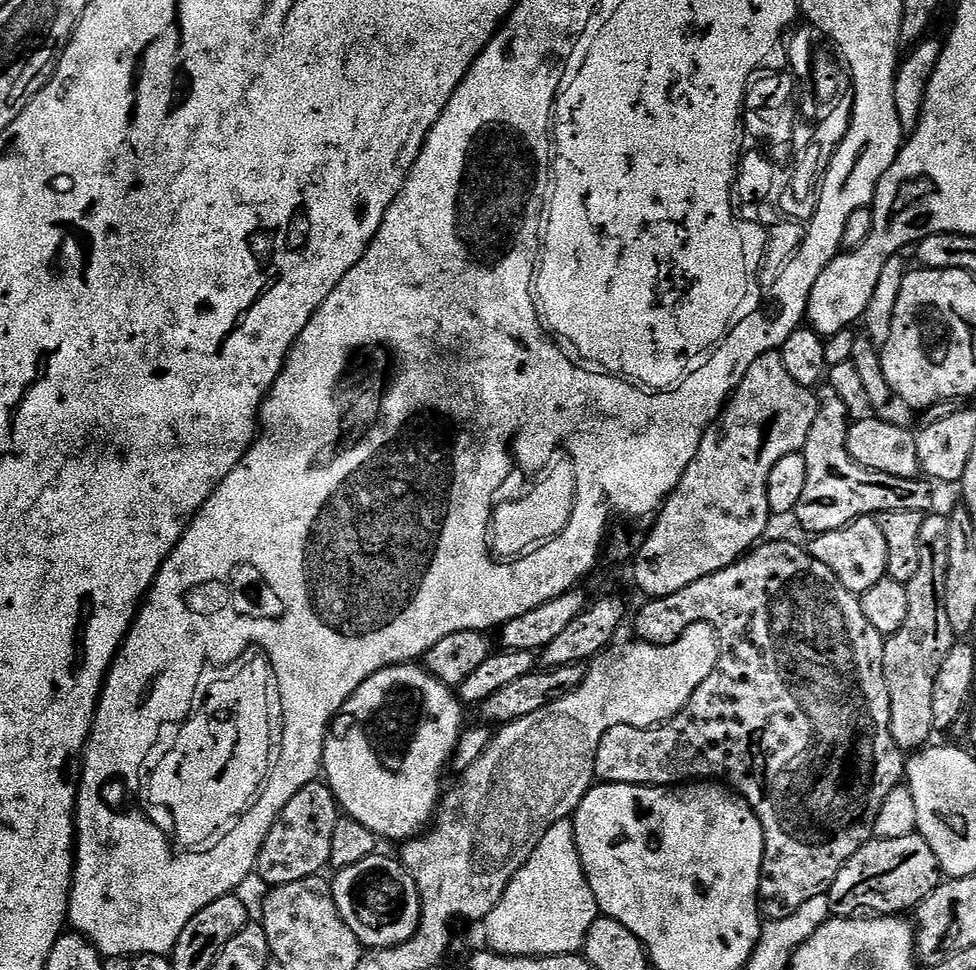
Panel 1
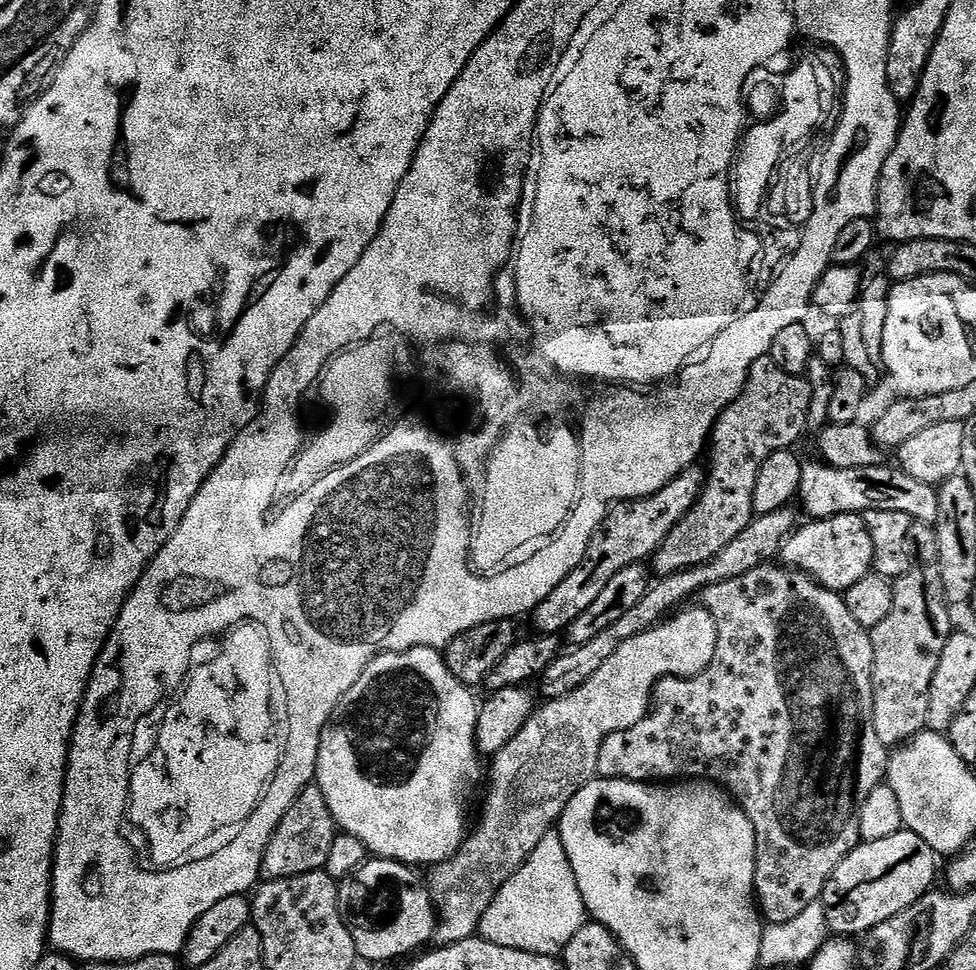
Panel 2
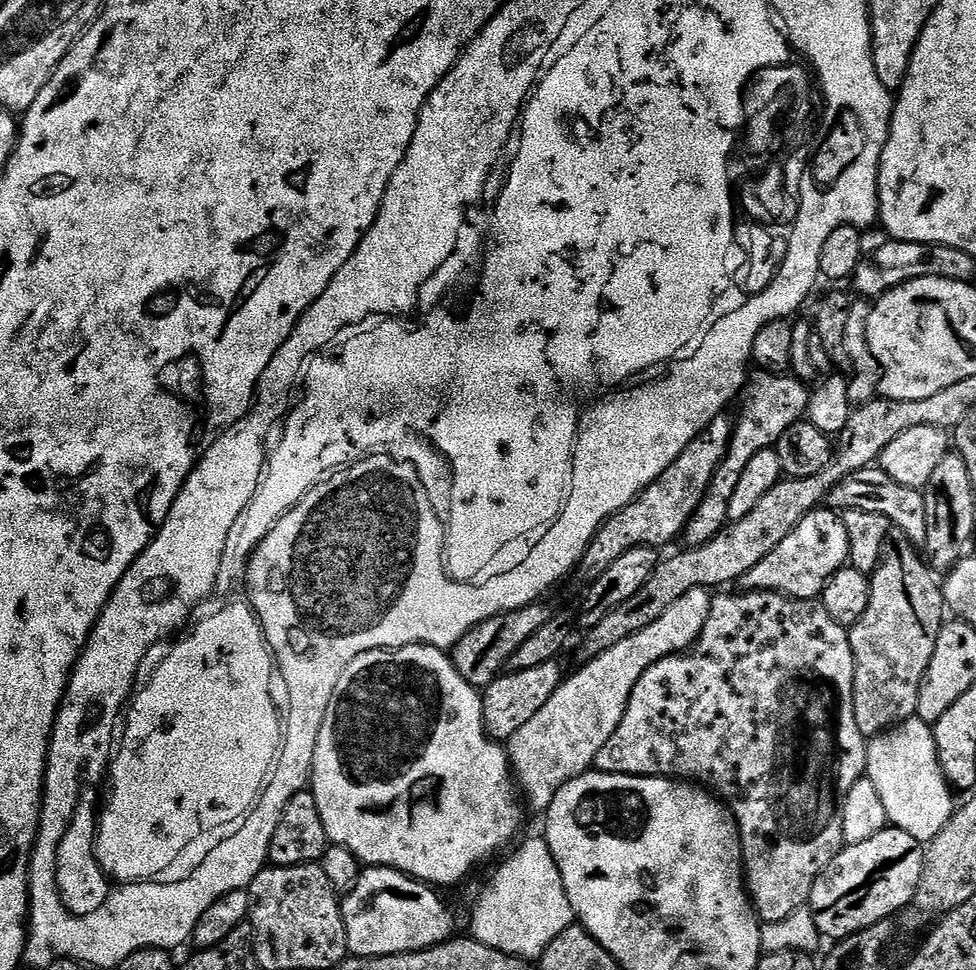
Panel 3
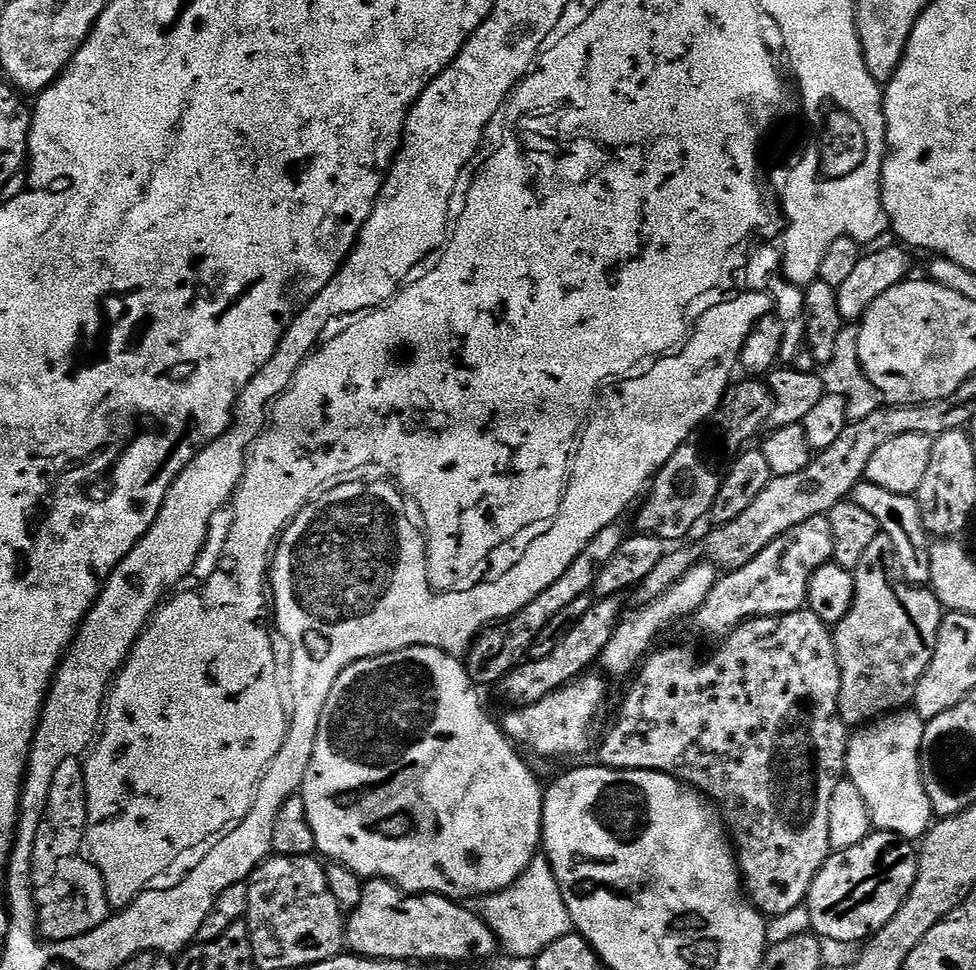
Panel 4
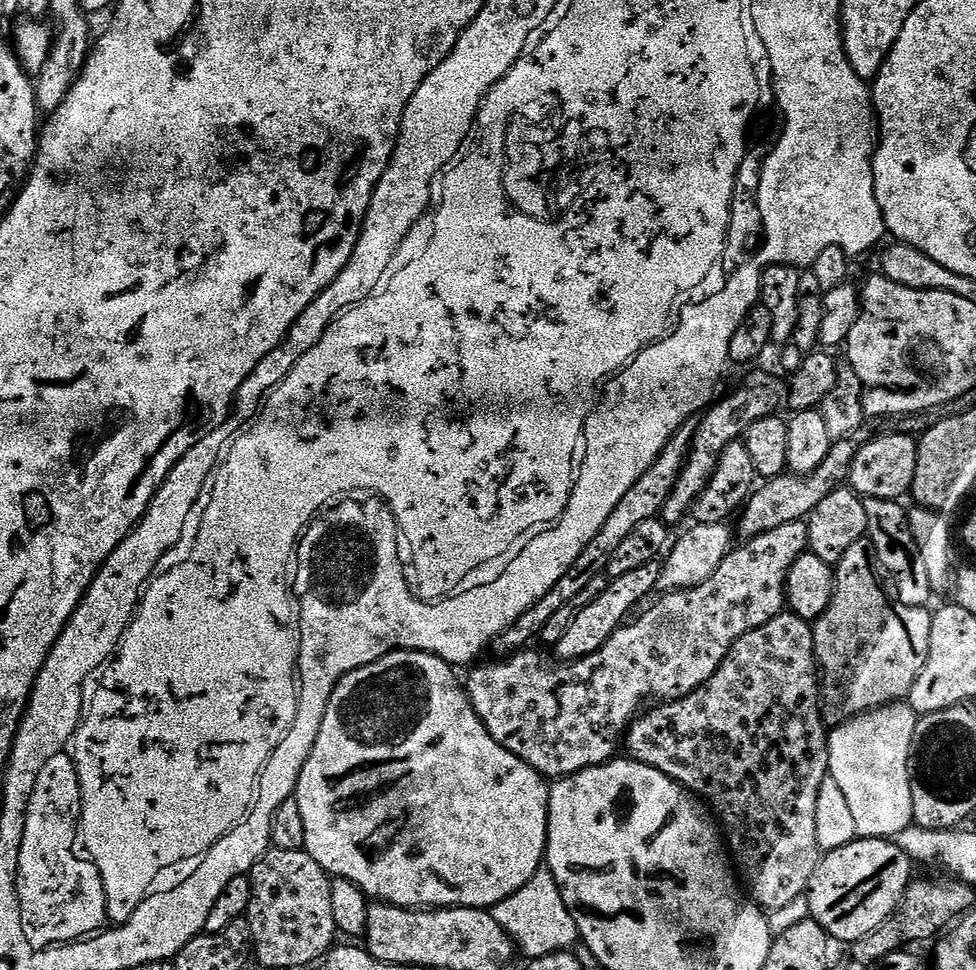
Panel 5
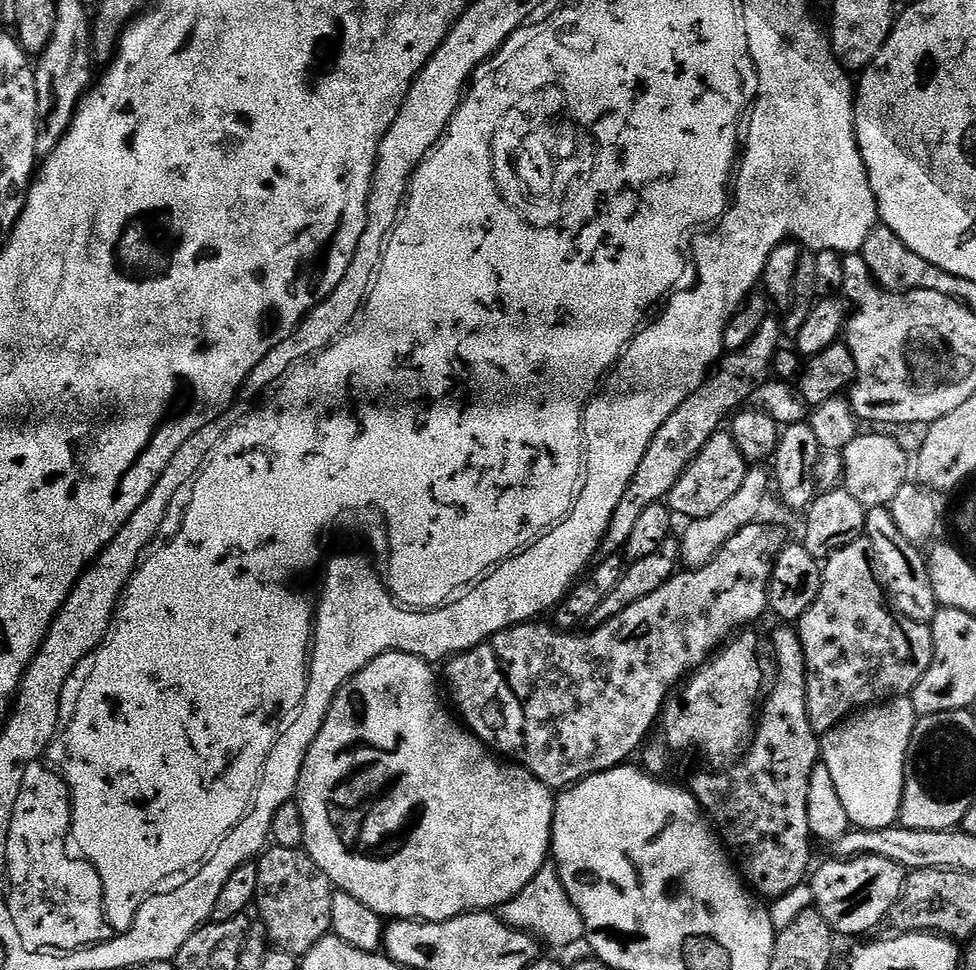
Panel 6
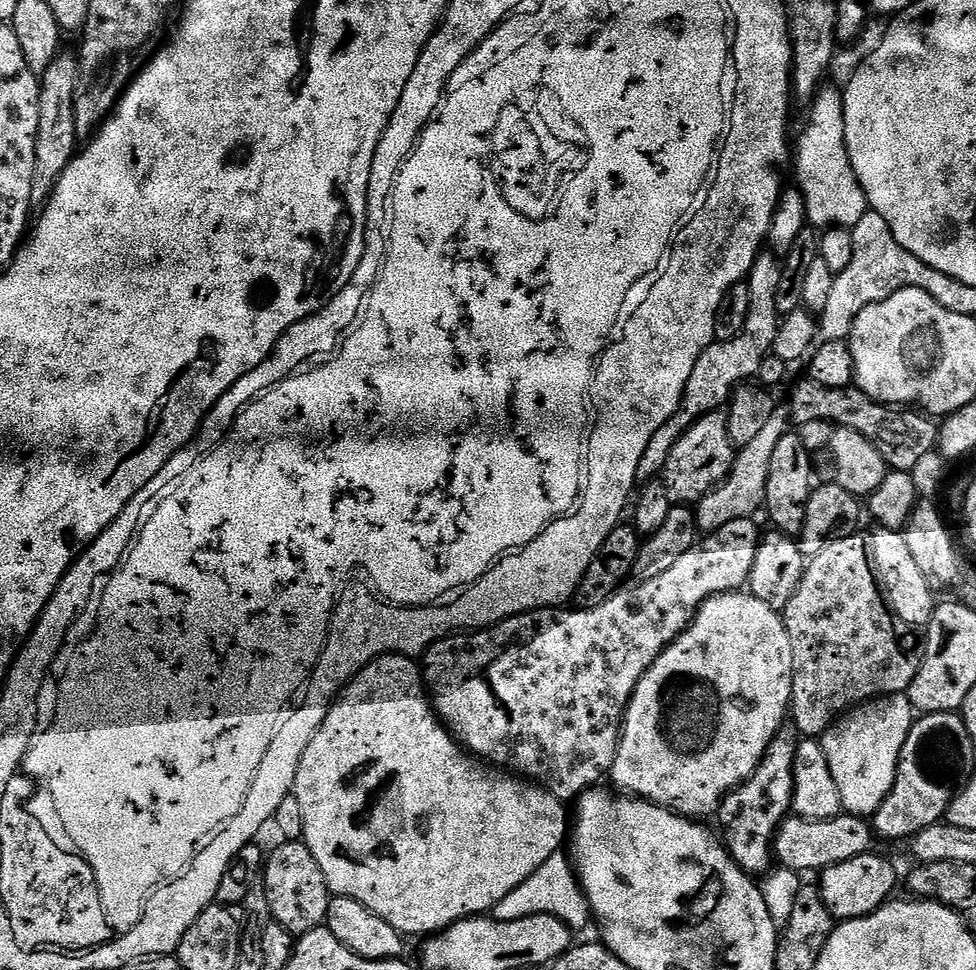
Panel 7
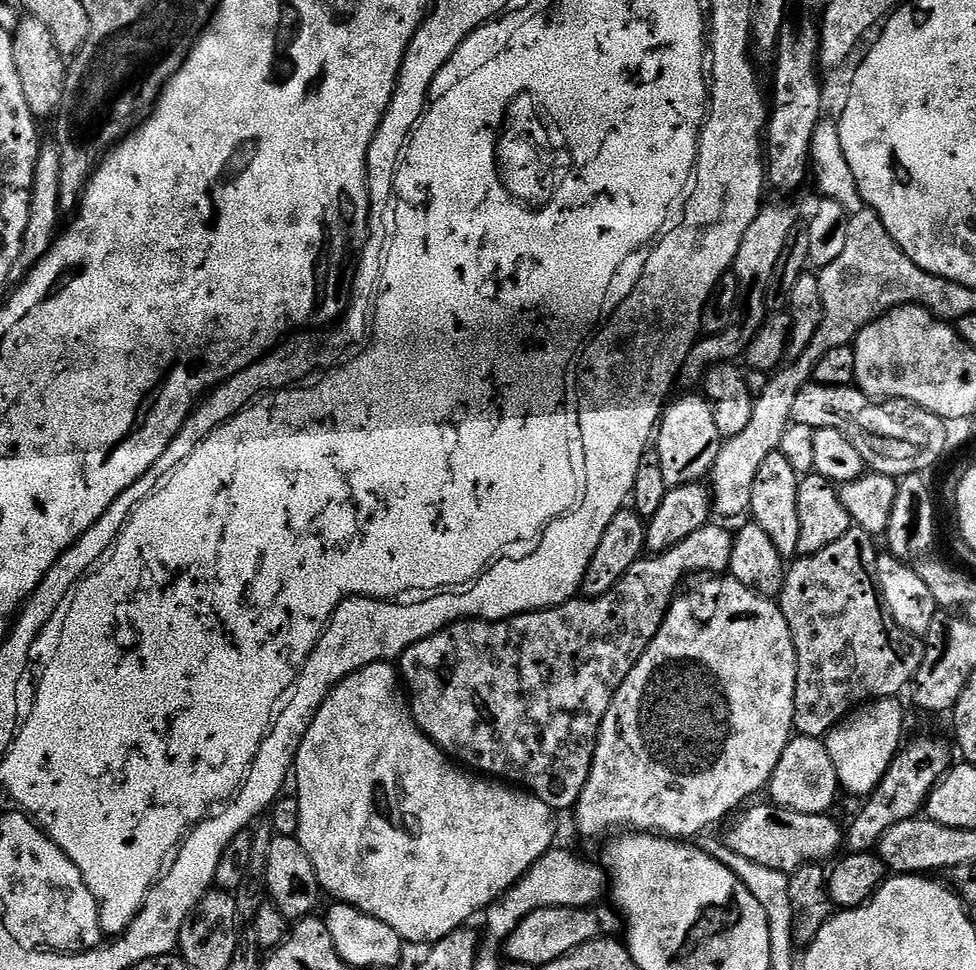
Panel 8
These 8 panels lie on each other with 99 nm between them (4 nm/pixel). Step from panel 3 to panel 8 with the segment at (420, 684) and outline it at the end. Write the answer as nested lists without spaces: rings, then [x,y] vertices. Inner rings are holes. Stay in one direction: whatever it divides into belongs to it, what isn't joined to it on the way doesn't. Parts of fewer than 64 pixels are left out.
[[[392,662],[371,664],[354,674],[350,674],[342,683],[337,684],[316,711],[316,717],[310,722],[310,730],[306,730],[306,738],[302,738],[302,746],[296,755],[294,765],[294,795],[298,802],[300,825],[296,831],[302,850],[310,858],[314,870],[318,874],[318,882],[325,893],[333,897],[333,901],[349,904],[390,926],[400,939],[412,944],[431,946],[437,944],[446,934],[465,927],[471,916],[479,917],[489,904],[495,904],[509,888],[517,884],[557,843],[556,820],[554,810],[546,806],[538,797],[527,790],[473,774],[463,767],[457,766],[443,750],[428,737],[416,724],[412,716],[410,701],[402,687],[402,677],[397,665]]]

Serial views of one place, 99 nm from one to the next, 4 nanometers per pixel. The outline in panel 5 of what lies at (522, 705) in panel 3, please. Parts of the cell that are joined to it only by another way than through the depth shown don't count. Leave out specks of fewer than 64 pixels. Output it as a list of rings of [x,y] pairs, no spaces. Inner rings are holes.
[[[646,562],[646,566],[638,566],[638,570],[630,570],[630,574],[622,574],[622,578],[609,579],[606,590],[602,590],[602,594],[598,594],[598,598],[594,598],[590,606],[582,606],[582,610],[574,614],[570,626],[566,626],[566,634],[562,634],[562,638],[558,638],[554,646],[555,659],[560,662],[581,660],[600,650],[629,617],[649,599],[647,596],[657,591],[660,569],[659,563]]]

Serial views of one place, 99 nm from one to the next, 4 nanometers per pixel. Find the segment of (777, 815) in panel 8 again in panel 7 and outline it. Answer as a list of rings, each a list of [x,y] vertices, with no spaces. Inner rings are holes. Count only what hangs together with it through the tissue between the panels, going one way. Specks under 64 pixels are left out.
[[[792,814],[783,820],[776,831],[774,856],[783,867],[807,874],[811,868],[833,868],[842,862],[850,862],[850,858],[869,855],[873,851],[872,840],[872,825],[862,816],[841,814],[829,820],[803,820]]]

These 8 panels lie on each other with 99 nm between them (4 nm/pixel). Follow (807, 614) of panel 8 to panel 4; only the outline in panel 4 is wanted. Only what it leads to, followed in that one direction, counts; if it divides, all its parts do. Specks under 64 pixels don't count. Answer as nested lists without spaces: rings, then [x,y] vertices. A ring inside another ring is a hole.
[[[883,534],[874,538],[874,542],[870,542],[854,573],[856,577],[854,602],[846,618],[842,618],[842,622],[834,625],[836,653],[840,666],[838,710],[842,722],[852,730],[875,722],[882,716],[907,709],[915,701],[916,687],[922,674],[926,674],[926,666],[930,666],[930,658],[938,642],[940,623],[946,615],[945,609],[940,606],[940,599],[932,593],[931,587],[907,582],[895,584],[892,581],[892,576],[884,565],[884,559],[887,556],[889,559],[895,550],[894,542],[890,542],[890,538]]]

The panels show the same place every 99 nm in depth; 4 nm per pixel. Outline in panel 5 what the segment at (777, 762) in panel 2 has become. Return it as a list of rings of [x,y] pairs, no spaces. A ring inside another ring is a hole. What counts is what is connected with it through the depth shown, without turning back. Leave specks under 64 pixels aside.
[[[785,610],[780,615],[770,618],[770,622],[766,622],[766,626],[758,626],[754,630],[742,634],[742,638],[738,638],[738,642],[734,642],[734,646],[718,666],[716,673],[701,688],[695,688],[689,696],[684,696],[680,700],[660,702],[655,705],[657,708],[650,709],[651,707],[649,707],[647,710],[641,711],[636,719],[628,725],[624,733],[622,744],[626,752],[628,748],[627,755],[631,759],[666,774],[671,780],[677,780],[689,792],[695,794],[701,801],[706,802],[707,807],[715,813],[722,825],[722,832],[726,837],[726,847],[731,859],[734,861],[751,899],[764,910],[788,907],[795,899],[803,897],[807,893],[808,883],[812,881],[812,875],[822,855],[818,846],[818,833],[814,830],[814,813],[818,807],[818,790],[822,790],[822,782],[829,779],[829,729],[820,713],[821,703],[822,684],[818,679],[812,624]]]

